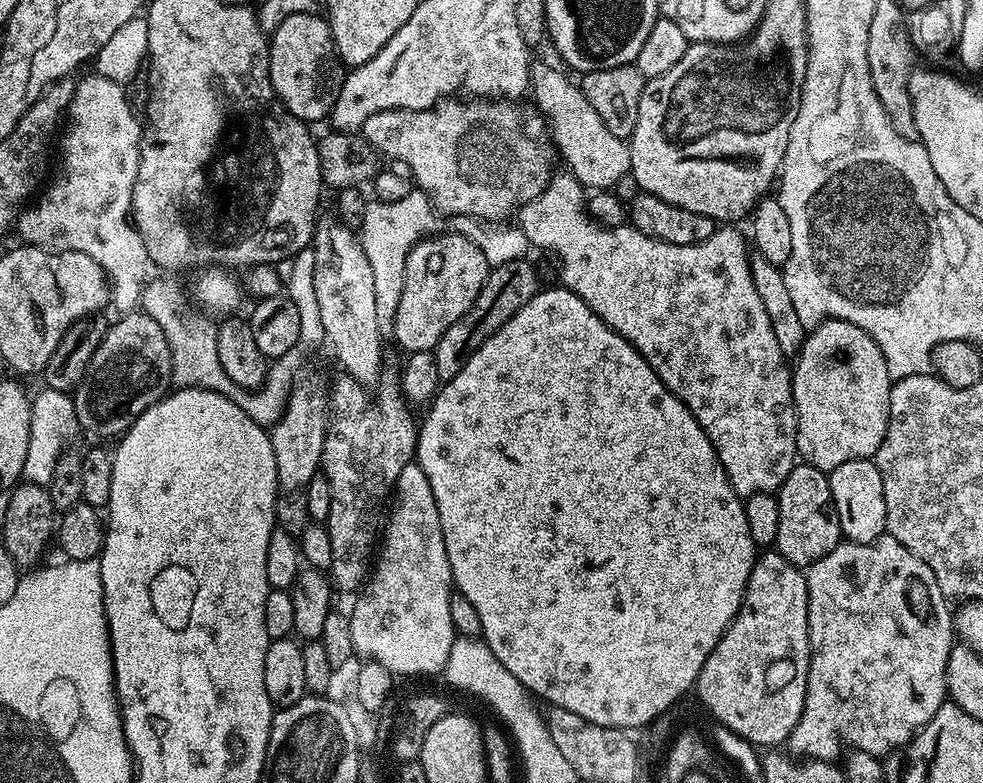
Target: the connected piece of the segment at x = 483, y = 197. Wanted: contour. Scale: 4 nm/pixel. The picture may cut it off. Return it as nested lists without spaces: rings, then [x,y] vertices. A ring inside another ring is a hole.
[[[445,98],[436,105],[435,108],[427,108],[421,112],[412,112],[409,108],[399,108],[398,110],[386,109],[378,114],[370,114],[370,118],[366,118],[362,135],[377,153],[387,155],[389,161],[394,159],[402,159],[413,170],[412,180],[415,187],[419,189],[423,195],[427,196],[432,202],[433,209],[437,213],[440,212],[444,216],[473,216],[473,221],[488,222],[484,220],[504,220],[508,215],[515,213],[521,204],[530,202],[534,198],[538,198],[548,188],[548,181],[554,175],[554,169],[548,165],[548,156],[532,141],[530,133],[524,129],[524,120],[520,117],[520,112],[515,108],[515,103],[509,102],[504,98]]]

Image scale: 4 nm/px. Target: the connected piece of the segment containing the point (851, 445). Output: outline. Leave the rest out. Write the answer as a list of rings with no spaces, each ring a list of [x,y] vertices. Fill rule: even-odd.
[[[825,318],[805,335],[804,345],[794,357],[790,368],[792,397],[796,407],[796,450],[799,459],[823,472],[832,472],[842,462],[875,457],[890,418],[890,390],[893,378],[888,373],[882,350],[858,326],[845,320]]]

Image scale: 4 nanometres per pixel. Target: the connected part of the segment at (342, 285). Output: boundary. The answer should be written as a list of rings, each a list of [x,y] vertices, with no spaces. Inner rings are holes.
[[[321,219],[312,233],[310,247],[316,251],[314,292],[318,294],[324,340],[332,347],[337,362],[347,375],[365,386],[379,385],[382,380],[380,362],[384,358],[380,349],[382,325],[378,322],[378,302],[374,302],[374,270],[370,270],[360,237],[339,219]]]

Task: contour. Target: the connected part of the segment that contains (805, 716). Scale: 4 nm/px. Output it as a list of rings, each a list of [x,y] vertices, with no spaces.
[[[882,535],[869,544],[854,544],[842,542],[826,558],[814,562],[806,569],[808,578],[808,641],[810,642],[810,666],[808,667],[808,681],[806,682],[806,702],[802,706],[802,718],[798,718],[798,726],[790,733],[786,741],[786,748],[793,757],[809,760],[835,761],[840,752],[840,740],[849,744],[848,748],[866,751],[879,758],[887,757],[897,750],[903,749],[908,741],[925,728],[938,714],[940,707],[946,702],[948,687],[946,686],[946,662],[950,658],[950,650],[954,643],[954,612],[946,599],[944,591],[938,586],[938,578],[934,578],[934,570],[922,562],[902,542],[898,542],[890,535]]]

